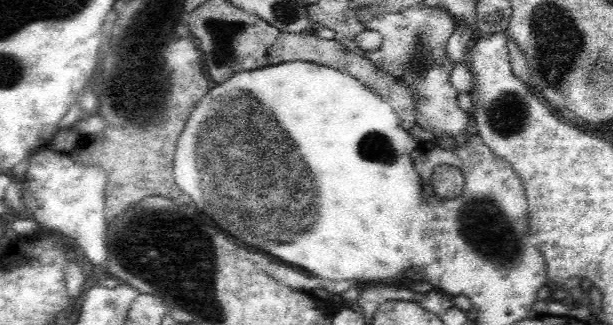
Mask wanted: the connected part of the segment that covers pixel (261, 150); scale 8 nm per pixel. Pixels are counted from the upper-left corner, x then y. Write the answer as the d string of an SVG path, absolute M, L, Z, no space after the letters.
M289 61L279 65L267 65L255 71L239 71L231 75L225 83L215 85L195 107L191 113L183 135L179 137L175 151L175 183L177 187L191 197L191 201L205 215L221 221L221 229L237 237L239 241L257 247L285 263L297 265L319 279L333 281L351 281L357 287L363 285L395 285L405 277L405 269L409 267L427 267L437 251L437 231L433 205L423 197L423 181L413 167L417 143L409 135L407 129L399 125L399 115L393 113L389 103L385 103L377 93L365 87L359 79L333 69L323 67L309 61Z

